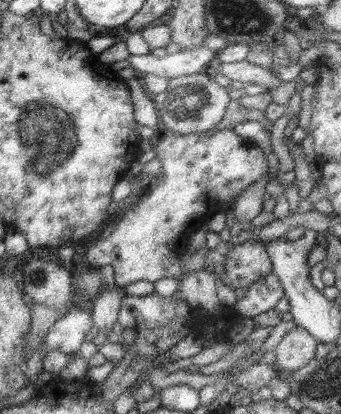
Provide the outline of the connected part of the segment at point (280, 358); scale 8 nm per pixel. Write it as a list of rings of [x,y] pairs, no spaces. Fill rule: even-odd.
[[[297,326],[288,331],[275,345],[269,359],[277,371],[290,370],[294,372],[314,358],[316,345],[314,337]]]

